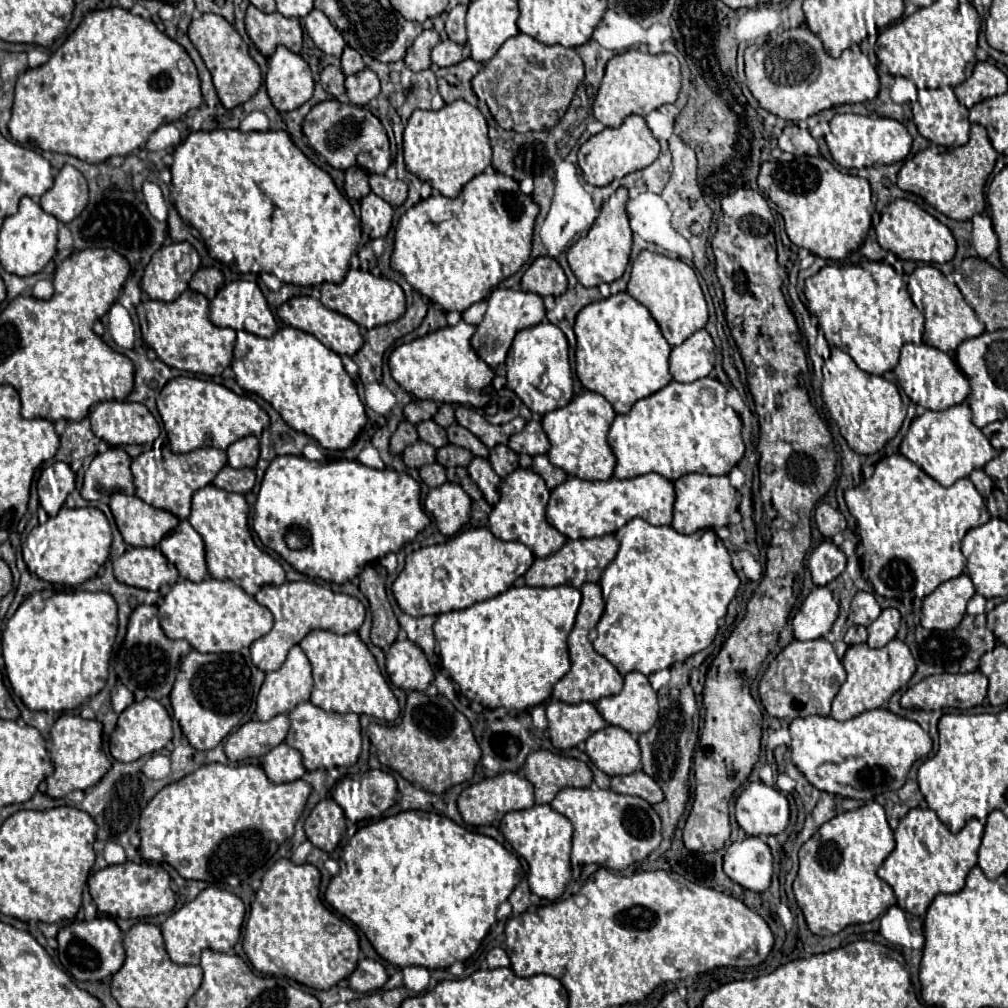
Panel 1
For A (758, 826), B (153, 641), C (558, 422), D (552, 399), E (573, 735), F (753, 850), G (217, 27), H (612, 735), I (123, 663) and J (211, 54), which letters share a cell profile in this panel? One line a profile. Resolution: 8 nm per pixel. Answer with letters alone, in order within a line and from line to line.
A
B I
C
D
E
F
G J
H

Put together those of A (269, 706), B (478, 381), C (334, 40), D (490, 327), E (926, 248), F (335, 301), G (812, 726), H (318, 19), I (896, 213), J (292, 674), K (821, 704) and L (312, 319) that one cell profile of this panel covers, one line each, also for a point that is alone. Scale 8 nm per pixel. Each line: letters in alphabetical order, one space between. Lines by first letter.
A J
B
C H
D
E I
F
G
K
L

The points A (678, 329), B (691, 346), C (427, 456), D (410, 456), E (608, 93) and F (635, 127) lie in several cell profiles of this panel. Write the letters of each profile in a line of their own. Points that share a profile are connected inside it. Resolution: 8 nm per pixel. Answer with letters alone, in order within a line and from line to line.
A
B
C D
E
F

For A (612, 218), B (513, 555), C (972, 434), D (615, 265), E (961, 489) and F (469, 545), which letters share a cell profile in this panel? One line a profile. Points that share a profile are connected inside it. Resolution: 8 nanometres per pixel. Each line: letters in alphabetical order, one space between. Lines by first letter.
A D
B F
C
E

